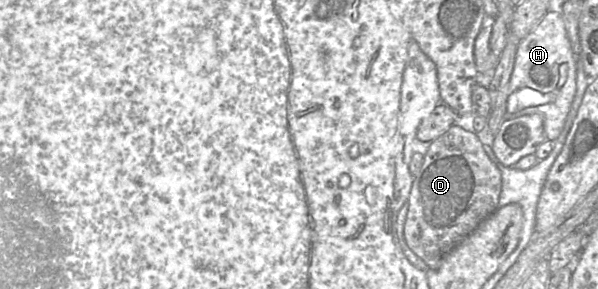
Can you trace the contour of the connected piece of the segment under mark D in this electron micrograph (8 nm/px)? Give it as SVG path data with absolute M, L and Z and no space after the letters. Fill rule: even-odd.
M452 125L446 133L431 143L424 164L415 175L404 230L408 247L430 270L438 269L453 250L498 210L501 187L501 171L490 160L479 138L458 125Z

